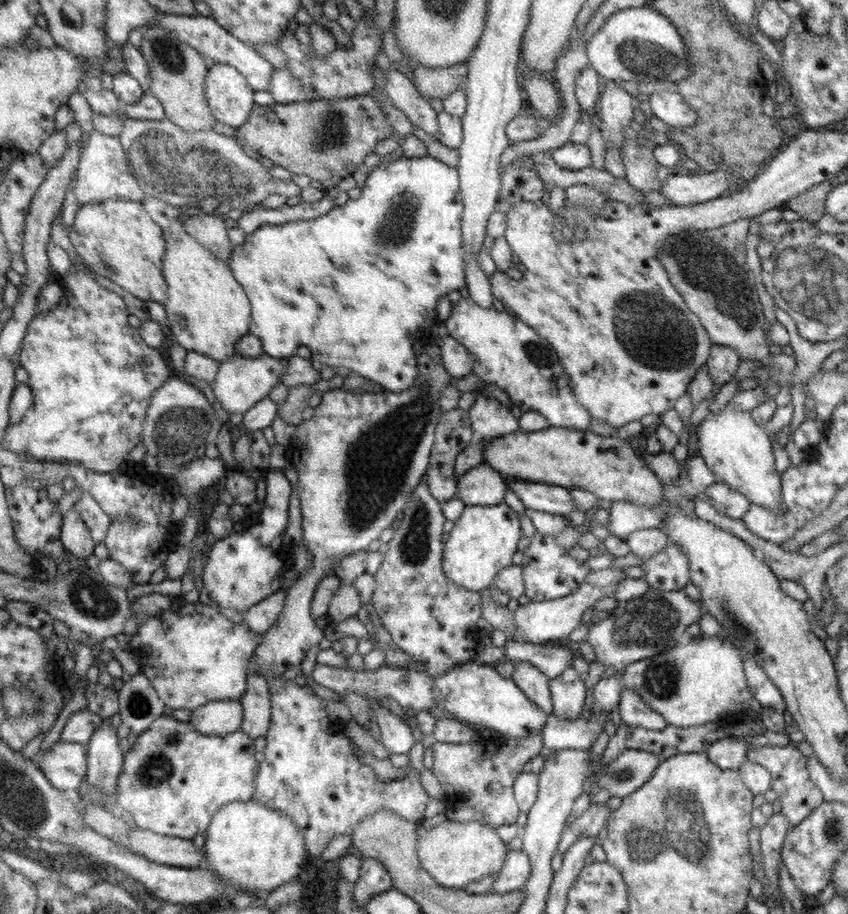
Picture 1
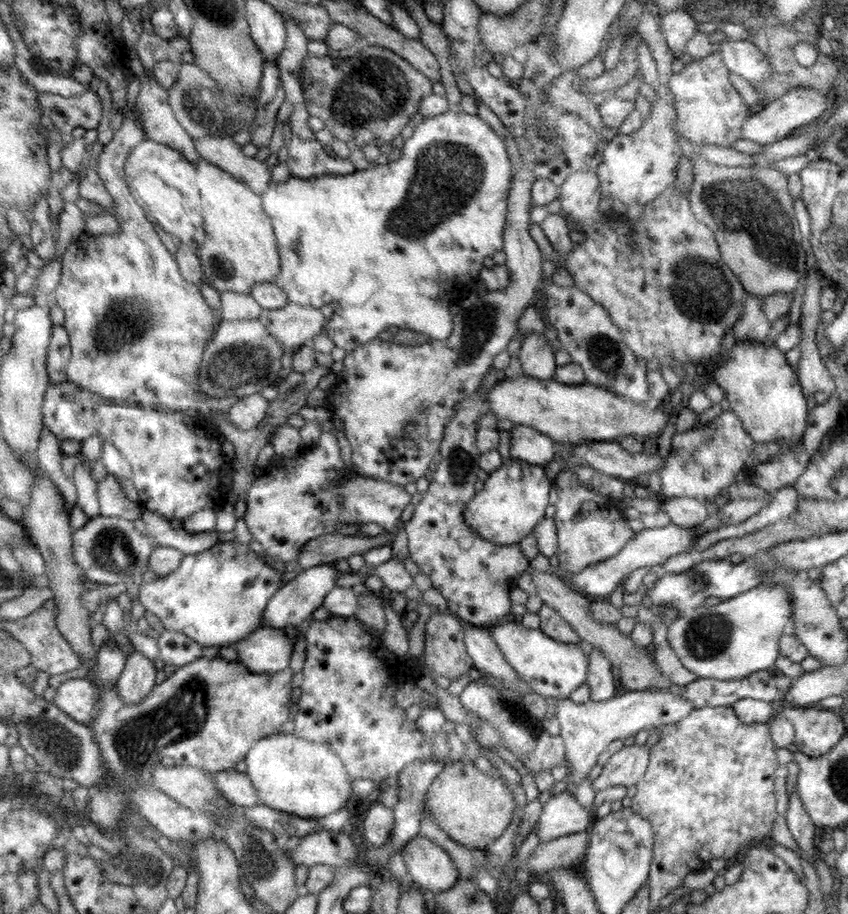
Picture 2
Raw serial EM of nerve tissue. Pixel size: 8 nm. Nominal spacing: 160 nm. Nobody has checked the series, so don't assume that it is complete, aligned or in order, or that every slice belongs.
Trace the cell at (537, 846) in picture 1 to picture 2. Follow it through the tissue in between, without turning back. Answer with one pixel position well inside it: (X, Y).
(588, 728)

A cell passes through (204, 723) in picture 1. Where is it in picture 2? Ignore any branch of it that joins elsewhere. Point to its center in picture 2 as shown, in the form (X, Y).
(265, 651)

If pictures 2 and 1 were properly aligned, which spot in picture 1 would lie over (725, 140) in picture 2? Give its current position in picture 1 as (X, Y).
(668, 198)

